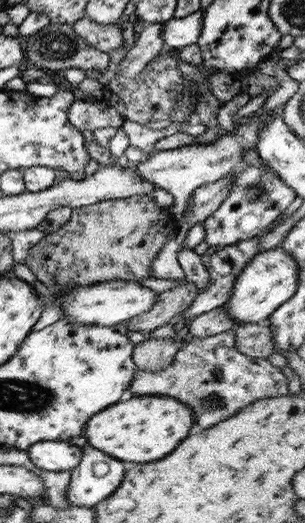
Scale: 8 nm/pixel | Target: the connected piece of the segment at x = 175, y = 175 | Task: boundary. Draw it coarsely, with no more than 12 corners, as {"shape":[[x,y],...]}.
{"shape":[[268,111],[207,146],[158,151],[136,164],[142,181],[172,194],[179,221],[196,188],[246,169]]}

